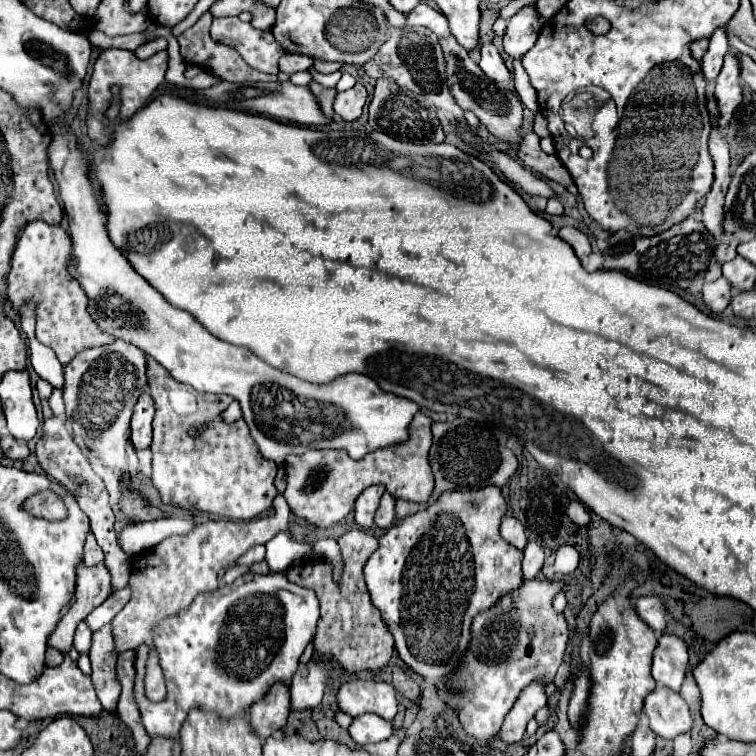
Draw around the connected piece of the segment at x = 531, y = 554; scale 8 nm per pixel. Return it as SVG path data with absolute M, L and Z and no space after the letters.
M530 541L523 551L522 572L524 579L534 579L544 563L544 549L538 541Z

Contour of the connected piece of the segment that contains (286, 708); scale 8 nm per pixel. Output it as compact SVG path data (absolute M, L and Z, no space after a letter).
M276 683L264 697L264 701L254 703L254 707L248 711L250 727L260 739L272 737L276 729L282 729L286 725L290 713L290 691L286 685Z

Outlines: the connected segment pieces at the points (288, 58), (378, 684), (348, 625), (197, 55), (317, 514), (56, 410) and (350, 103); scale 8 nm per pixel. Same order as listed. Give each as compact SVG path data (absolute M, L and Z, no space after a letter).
M284 53L280 57L280 69L284 73L296 73L296 71L306 71L308 67L312 67L312 57L308 55L300 55L300 53Z
M352 679L338 689L338 707L342 713L358 717L364 713L378 713L378 717L392 721L396 715L396 691L384 681Z
M352 529L338 537L340 553L342 553L342 579L336 583L332 579L334 563L328 559L318 559L310 563L298 563L286 571L282 571L292 583L308 587L316 591L320 599L320 621L318 633L314 637L314 653L322 659L336 661L346 673L360 673L360 671L380 671L388 665L394 653L394 639L388 633L380 611L372 605L370 593L364 583L362 567L368 557L378 549L378 539L364 531Z
M204 13L190 29L186 29L182 35L178 35L178 43L180 43L180 55L184 57L186 63L194 63L194 65L202 65L206 71L210 71L212 75L224 79L224 81L232 81L232 83L246 83L246 81L276 81L276 75L268 75L256 69L250 69L250 65L246 65L246 61L238 55L238 51L234 51L228 45L218 45L218 41L214 41L210 37L210 23L212 23L212 15Z
M418 413L410 425L410 439L402 445L378 449L360 461L350 459L344 451L306 451L302 455L286 457L288 485L284 497L295 515L322 529L340 523L352 509L356 497L370 485L382 483L394 499L428 503L434 489L434 477L428 463L428 449L432 445L432 419Z
M54 389L54 393L50 395L50 399L48 399L48 403L50 403L50 409L52 409L52 413L56 415L56 417L61 417L63 421L66 421L65 416L65 405L64 401L62 401L62 391L60 389Z
M356 83L352 89L338 93L334 101L334 111L344 121L356 121L362 115L362 109L368 101L368 91L362 83Z

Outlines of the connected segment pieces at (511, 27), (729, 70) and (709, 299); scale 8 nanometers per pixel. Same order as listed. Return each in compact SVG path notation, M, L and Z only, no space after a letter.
M534 5L522 7L508 21L508 33L504 35L504 51L512 59L520 59L536 43L540 29L542 29L542 23L538 13L534 11Z
M730 51L724 57L724 67L722 67L720 75L716 77L716 91L714 91L714 97L718 101L718 109L720 109L718 125L722 125L722 129L726 129L726 125L732 117L732 111L742 101L742 87L740 87L738 69L740 69L738 57L734 57L734 51Z
M724 277L702 285L702 299L706 307L714 313L722 313L728 307L730 297L732 297L732 287Z

